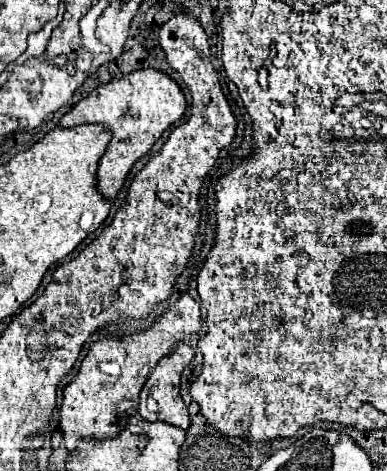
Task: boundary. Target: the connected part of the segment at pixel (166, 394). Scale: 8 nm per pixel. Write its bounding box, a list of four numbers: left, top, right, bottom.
[139,342,193,430]

